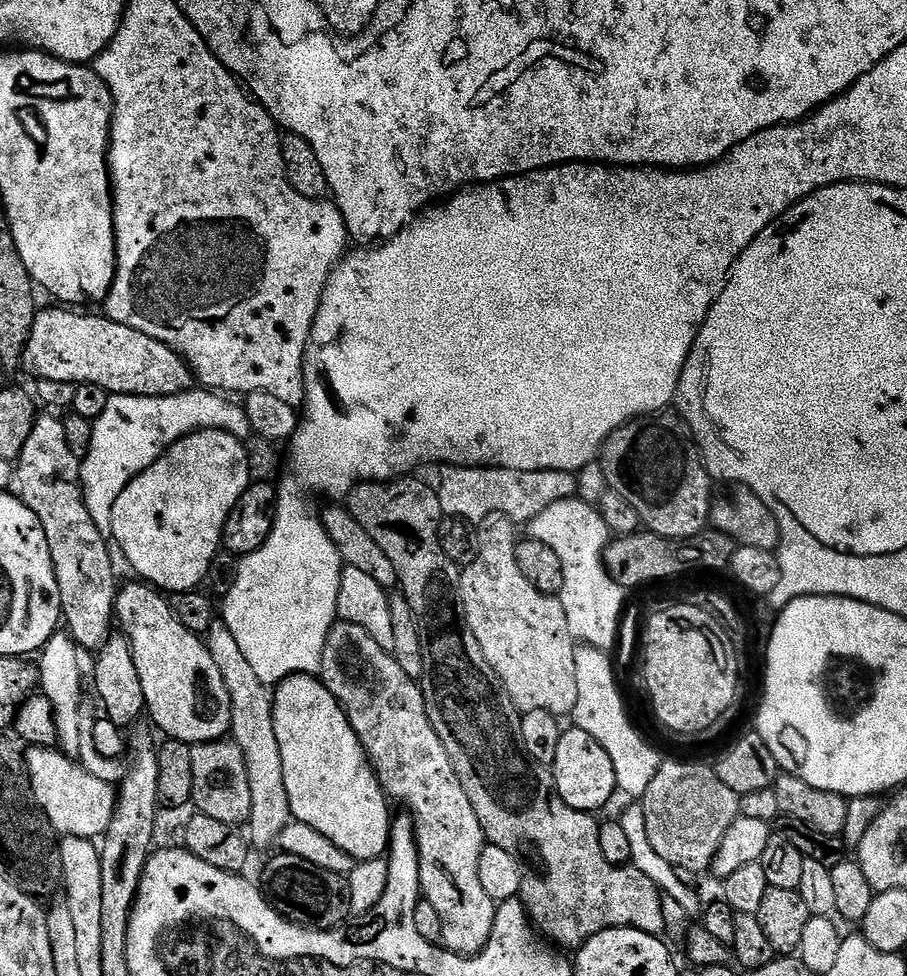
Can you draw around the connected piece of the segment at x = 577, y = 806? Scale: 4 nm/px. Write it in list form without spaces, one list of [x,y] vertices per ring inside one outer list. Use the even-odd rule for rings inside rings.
[[[575,726],[565,727],[558,738],[558,754],[554,754],[554,762],[550,766],[552,781],[566,806],[574,806],[574,810],[582,810],[593,814],[599,813],[599,808],[604,808],[612,800],[612,795],[617,795],[616,775],[614,762],[610,762],[610,754],[602,750],[602,742],[594,742],[586,730]]]

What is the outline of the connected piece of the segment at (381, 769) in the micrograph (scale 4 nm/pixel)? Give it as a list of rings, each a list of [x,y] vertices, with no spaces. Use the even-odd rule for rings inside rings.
[[[343,622],[333,624],[326,638],[318,676],[342,706],[354,734],[358,734],[385,797],[392,802],[404,800],[405,806],[409,808],[405,809],[410,813],[416,827],[420,891],[423,899],[428,900],[434,910],[438,910],[438,918],[442,918],[443,947],[460,956],[476,956],[492,937],[498,907],[497,901],[486,894],[480,877],[480,859],[486,847],[484,831],[478,822],[478,814],[474,814],[474,806],[470,806],[470,798],[466,798],[466,790],[462,790],[462,782],[454,770],[454,762],[450,762],[450,754],[446,754],[442,738],[438,738],[426,714],[424,695],[419,683],[411,680],[406,670],[398,666],[392,653],[382,650],[382,646],[378,646],[378,642],[374,642],[374,638],[370,638],[370,634],[362,630],[362,626]]]

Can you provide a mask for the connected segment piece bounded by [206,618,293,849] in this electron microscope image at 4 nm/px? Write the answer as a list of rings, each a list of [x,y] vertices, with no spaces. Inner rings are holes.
[[[223,619],[212,621],[206,633],[206,643],[210,658],[214,658],[214,666],[218,666],[218,674],[222,674],[226,694],[230,694],[231,739],[236,741],[246,758],[246,774],[250,778],[250,818],[246,836],[253,849],[268,848],[275,845],[282,830],[293,823],[290,794],[286,794],[286,774],[282,770],[282,750],[278,750],[278,734],[274,734],[274,692],[262,683],[258,674],[254,674],[250,662],[246,662],[246,654],[242,654]]]

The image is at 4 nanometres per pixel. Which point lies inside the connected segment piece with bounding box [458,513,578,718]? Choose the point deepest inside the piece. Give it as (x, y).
(523, 634)

